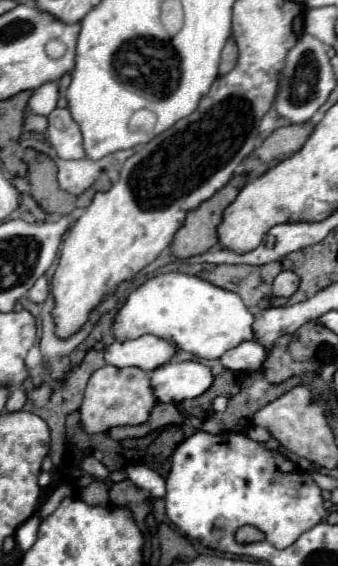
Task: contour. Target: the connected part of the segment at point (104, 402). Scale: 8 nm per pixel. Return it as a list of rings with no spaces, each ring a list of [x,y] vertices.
[[[103,366],[99,368],[83,396],[81,404],[81,418],[85,432],[107,432],[113,426],[131,426],[131,424],[143,424],[149,418],[149,412],[155,404],[155,396],[149,386],[149,372],[141,368],[115,368],[115,366]]]

